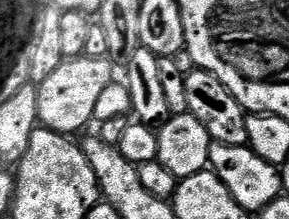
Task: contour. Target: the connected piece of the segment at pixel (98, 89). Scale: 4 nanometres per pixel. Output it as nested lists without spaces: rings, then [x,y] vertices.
[[[82,54],[78,58],[64,58],[56,72],[37,85],[39,123],[45,129],[54,130],[57,134],[67,136],[77,135],[77,130],[82,130],[86,125],[94,122],[96,103],[104,88],[108,88],[115,81],[115,63],[109,57],[93,58]]]

